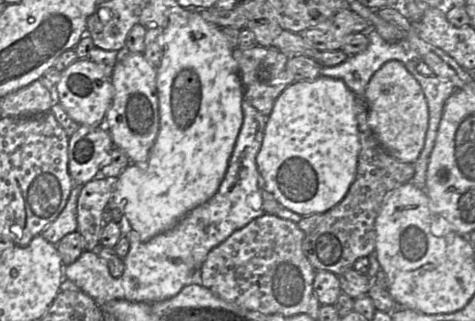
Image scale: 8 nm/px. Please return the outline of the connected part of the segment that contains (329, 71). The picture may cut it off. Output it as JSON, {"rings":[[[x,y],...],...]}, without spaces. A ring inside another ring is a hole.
{"rings":[[[369,29],[368,31],[363,31],[363,33],[365,33],[369,39],[367,48],[363,52],[348,56],[348,58],[340,64],[335,66],[322,66],[320,71],[321,76],[341,79],[357,97],[363,97],[371,77],[382,65],[390,60],[402,62],[411,74],[415,71],[414,65],[418,63],[416,69],[420,74],[424,76],[434,75],[432,69],[419,55],[412,60],[408,60],[405,52],[405,45],[407,44],[406,39],[402,39],[398,42],[389,42],[382,38],[375,29]]]}

